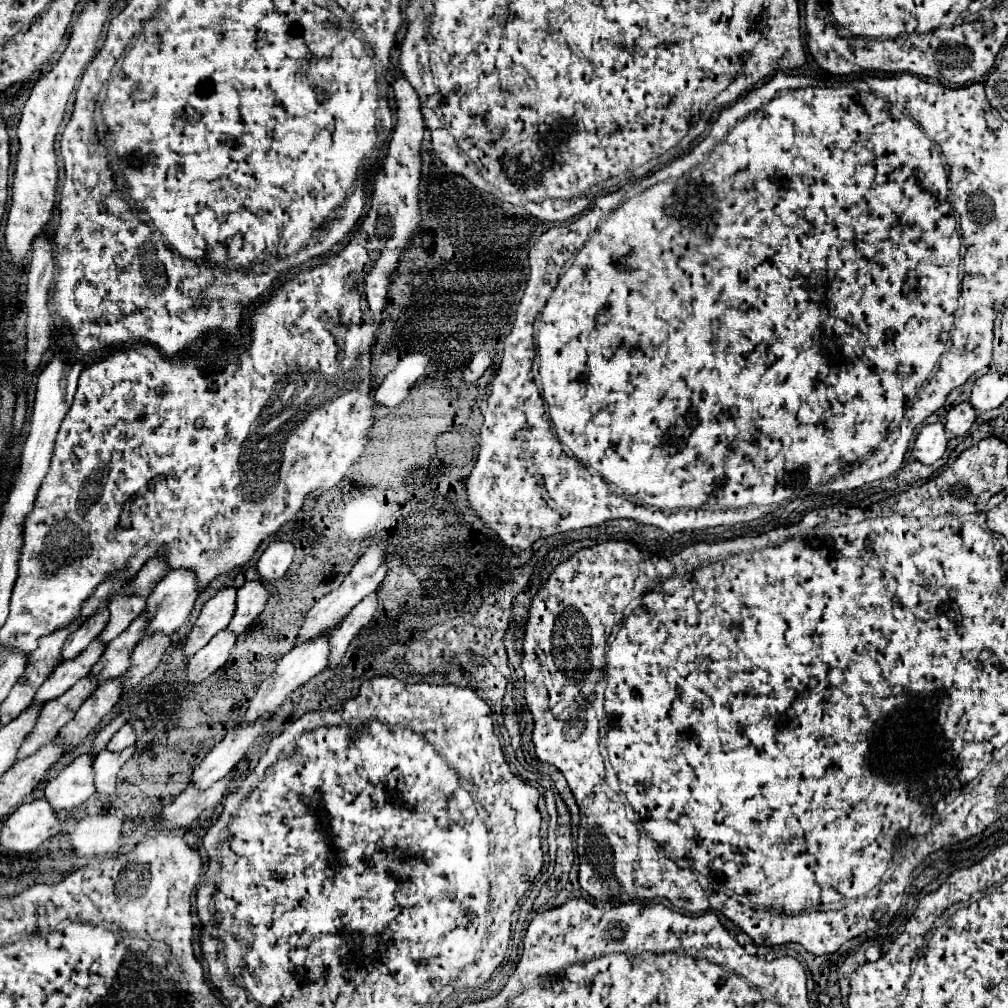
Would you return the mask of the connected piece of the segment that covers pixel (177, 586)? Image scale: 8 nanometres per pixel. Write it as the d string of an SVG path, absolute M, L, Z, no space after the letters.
M178 568L170 572L150 594L146 602L146 612L150 618L146 634L152 632L174 632L190 616L194 602L200 592L196 592L196 576Z

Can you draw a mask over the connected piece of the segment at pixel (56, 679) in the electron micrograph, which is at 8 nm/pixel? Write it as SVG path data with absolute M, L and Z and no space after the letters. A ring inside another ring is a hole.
M96 638L92 642L92 646L88 646L84 652L80 652L80 656L76 656L72 660L64 660L50 674L50 678L40 686L34 700L36 702L48 702L48 700L54 700L56 696L64 694L68 688L72 688L76 680L80 680L82 676L86 676L92 670L92 664L96 664L96 660L104 652L104 646L106 644L100 642L100 638Z

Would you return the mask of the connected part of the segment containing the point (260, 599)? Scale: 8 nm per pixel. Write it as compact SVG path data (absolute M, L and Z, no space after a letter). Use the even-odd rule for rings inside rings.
M262 580L246 582L242 588L238 588L236 612L228 624L228 630L242 634L256 620L256 616L264 610L266 602L268 602L266 584Z

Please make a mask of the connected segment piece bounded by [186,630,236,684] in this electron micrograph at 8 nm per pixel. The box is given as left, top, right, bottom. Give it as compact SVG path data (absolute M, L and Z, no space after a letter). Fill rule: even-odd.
M220 630L220 634L216 634L204 648L196 652L196 656L188 660L186 680L192 684L206 680L228 660L228 654L234 644L236 644L236 636L232 636L232 632Z

